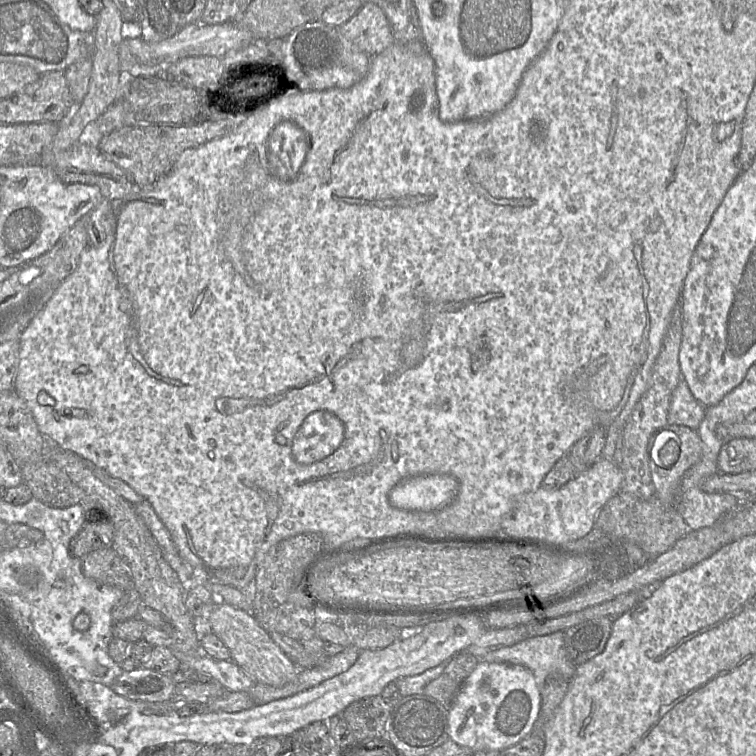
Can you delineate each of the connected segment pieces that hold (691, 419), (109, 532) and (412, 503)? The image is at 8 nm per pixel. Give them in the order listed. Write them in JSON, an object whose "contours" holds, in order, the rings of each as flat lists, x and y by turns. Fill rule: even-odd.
{"contours":[[[681,379,672,394,668,425,684,426,697,430,706,410,707,408,693,396,685,380]],[[95,511,99,516,86,521,82,529,71,539,69,553,79,559,101,548,112,548,113,526,106,515]],[[446,474,419,475,400,481,389,493,393,507,433,511,450,504,459,491,458,481]]]}

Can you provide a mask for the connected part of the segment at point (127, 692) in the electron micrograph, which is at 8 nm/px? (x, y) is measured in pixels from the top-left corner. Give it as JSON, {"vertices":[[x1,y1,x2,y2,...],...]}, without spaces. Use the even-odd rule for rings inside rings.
{"vertices":[[140,667,123,671,115,678,111,689,131,700,165,702,171,700,176,684,168,674]]}

